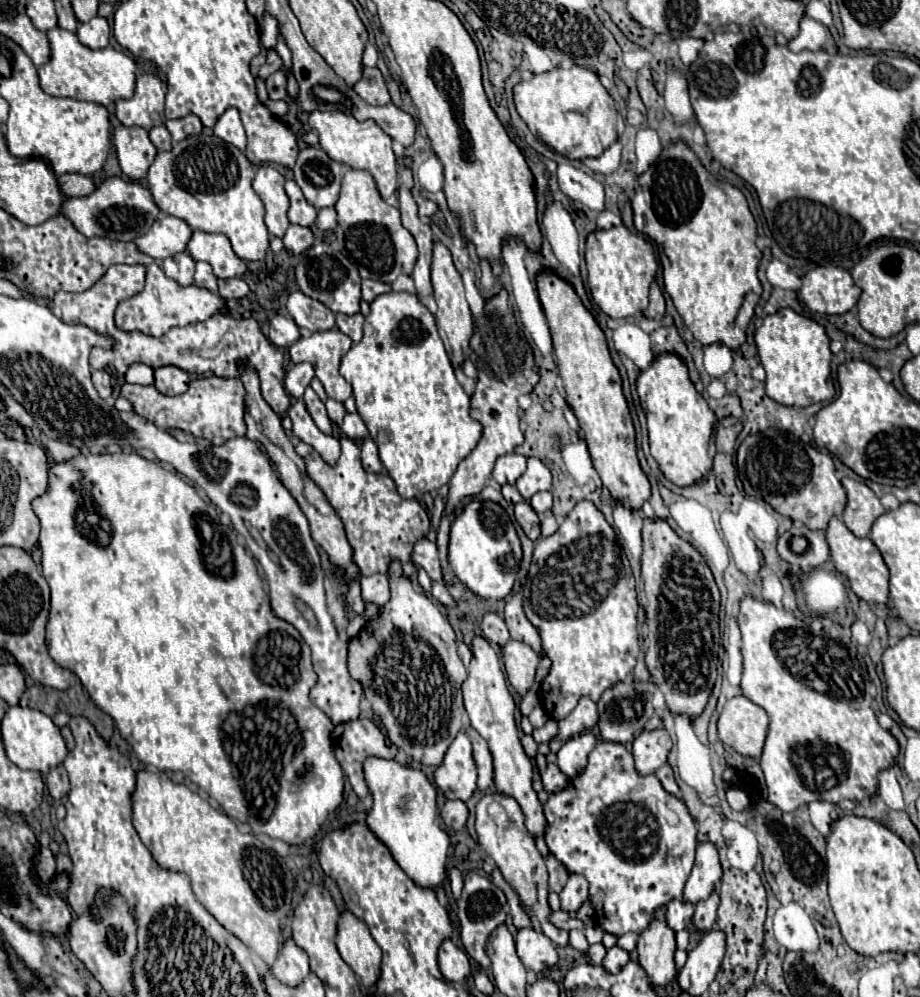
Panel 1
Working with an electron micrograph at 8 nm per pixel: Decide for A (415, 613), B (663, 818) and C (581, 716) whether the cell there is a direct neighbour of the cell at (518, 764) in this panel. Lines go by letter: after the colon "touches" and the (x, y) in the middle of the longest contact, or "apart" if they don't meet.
A: touches (462, 693)
B: touches (544, 820)
C: apart

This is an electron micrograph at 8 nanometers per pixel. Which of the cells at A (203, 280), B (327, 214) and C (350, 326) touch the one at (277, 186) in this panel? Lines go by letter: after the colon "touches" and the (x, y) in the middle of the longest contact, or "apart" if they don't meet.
A: apart
B: apart
C: apart

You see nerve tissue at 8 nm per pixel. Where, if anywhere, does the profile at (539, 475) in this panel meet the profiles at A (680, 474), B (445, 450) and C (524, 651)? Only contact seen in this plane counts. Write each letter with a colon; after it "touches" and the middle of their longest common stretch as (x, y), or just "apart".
A: apart
B: apart
C: apart

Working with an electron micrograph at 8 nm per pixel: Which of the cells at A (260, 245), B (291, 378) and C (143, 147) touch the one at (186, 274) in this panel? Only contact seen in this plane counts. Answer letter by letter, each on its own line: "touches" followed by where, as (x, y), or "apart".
A: apart
B: apart
C: apart

